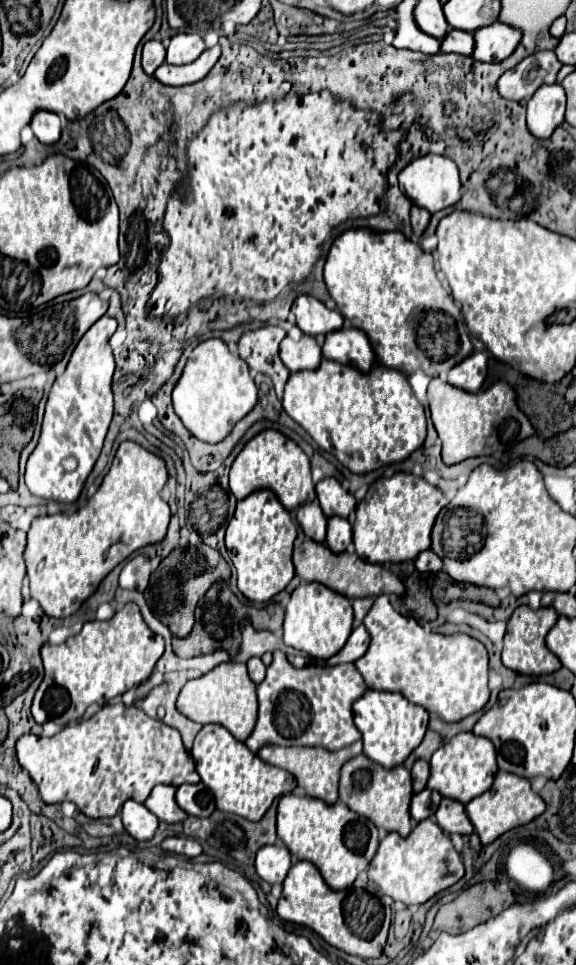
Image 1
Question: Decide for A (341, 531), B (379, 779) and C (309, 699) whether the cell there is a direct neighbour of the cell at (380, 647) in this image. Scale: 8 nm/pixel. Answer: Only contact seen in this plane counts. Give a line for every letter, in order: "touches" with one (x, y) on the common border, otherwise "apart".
A: apart
B: apart
C: touches (361, 675)

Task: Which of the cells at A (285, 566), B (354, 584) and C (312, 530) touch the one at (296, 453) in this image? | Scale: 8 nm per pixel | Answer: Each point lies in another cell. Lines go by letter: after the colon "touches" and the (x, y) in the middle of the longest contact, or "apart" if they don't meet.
A: touches (269, 490)
B: apart
C: touches (305, 503)

